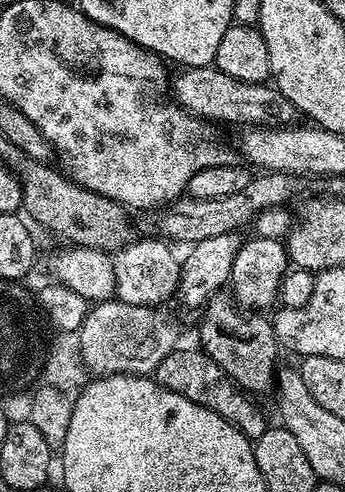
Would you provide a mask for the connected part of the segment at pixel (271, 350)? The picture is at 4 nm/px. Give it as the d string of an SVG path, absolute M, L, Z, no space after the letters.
M226 291L213 294L205 302L200 321L201 350L213 359L238 387L246 392L262 393L275 384L280 344L273 333L271 320L263 314L238 306Z

